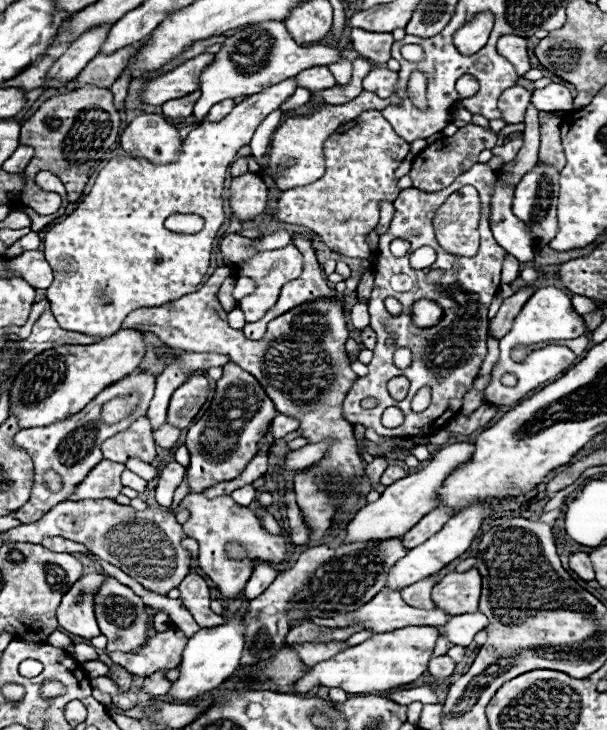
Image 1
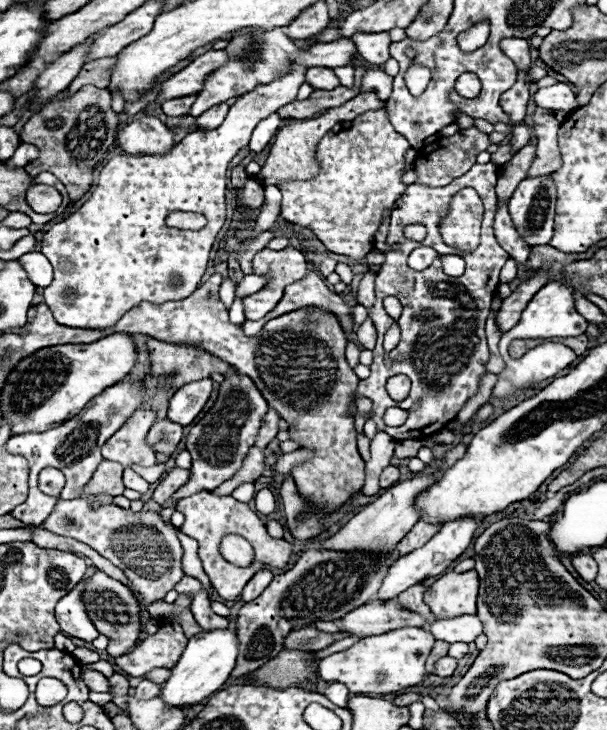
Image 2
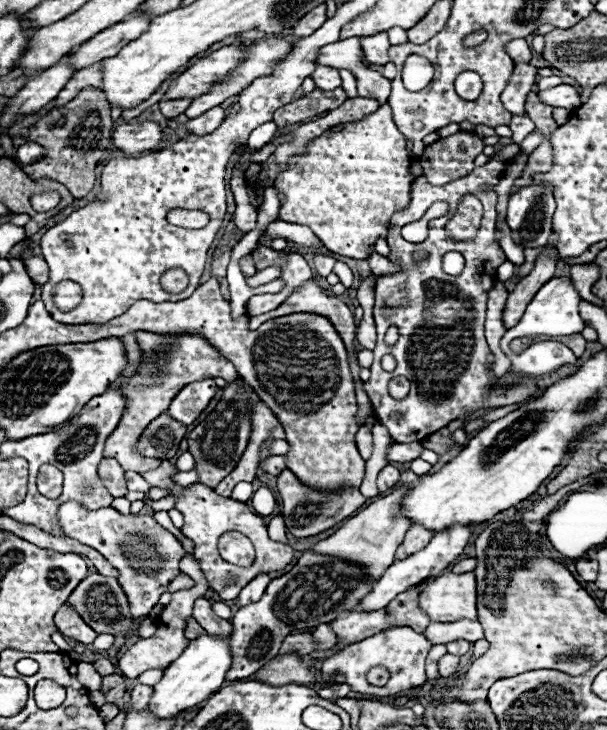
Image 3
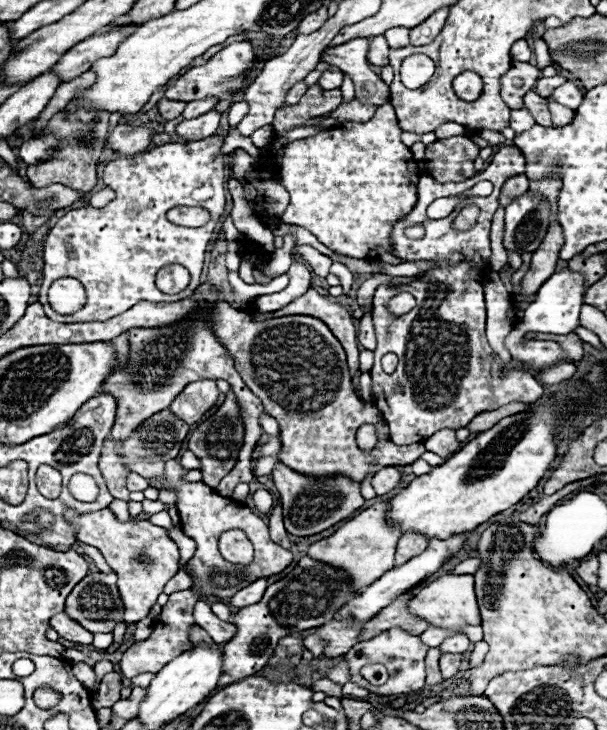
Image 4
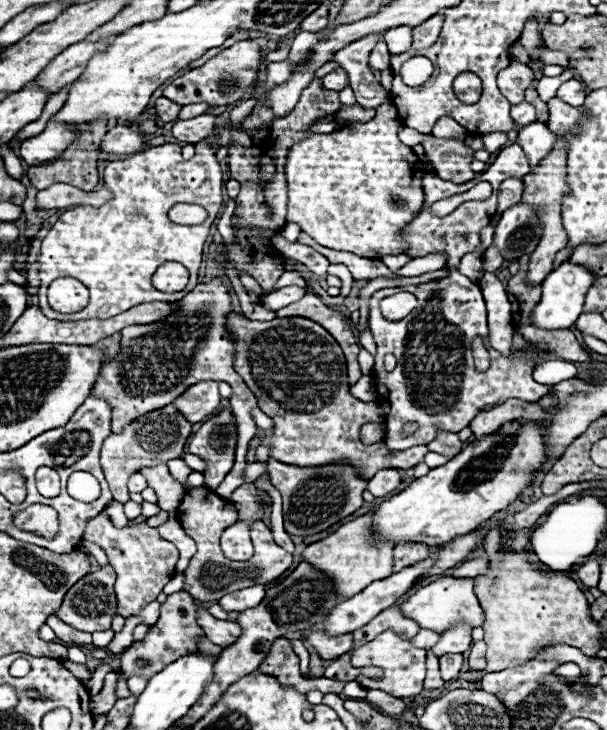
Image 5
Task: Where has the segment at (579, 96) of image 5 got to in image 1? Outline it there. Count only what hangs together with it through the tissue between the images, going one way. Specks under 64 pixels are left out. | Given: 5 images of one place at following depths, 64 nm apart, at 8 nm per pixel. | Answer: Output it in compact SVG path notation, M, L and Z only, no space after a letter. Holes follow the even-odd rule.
M548 84L546 88L532 92L532 104L542 112L570 112L572 106L572 94L564 84Z

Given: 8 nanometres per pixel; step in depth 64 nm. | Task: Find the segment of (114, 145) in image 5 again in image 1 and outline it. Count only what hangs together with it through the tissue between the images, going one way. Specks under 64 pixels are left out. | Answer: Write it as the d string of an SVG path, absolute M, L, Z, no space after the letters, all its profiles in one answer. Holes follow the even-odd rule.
M158 114L134 118L120 134L120 146L132 156L146 156L154 164L170 164L180 154L180 134Z

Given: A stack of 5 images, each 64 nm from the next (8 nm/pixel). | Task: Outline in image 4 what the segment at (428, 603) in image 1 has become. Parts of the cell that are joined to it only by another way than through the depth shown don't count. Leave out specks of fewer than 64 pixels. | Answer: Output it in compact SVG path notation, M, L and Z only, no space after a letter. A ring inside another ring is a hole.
M402 594L388 608L384 608L372 620L368 620L360 632L360 640L370 640L372 636L378 636L380 632L386 632L392 626L398 626L400 630L404 630L412 636L420 636L420 632L424 632L424 628L428 628L428 624L424 624L420 618L416 618L408 612L410 598L412 598L410 594Z

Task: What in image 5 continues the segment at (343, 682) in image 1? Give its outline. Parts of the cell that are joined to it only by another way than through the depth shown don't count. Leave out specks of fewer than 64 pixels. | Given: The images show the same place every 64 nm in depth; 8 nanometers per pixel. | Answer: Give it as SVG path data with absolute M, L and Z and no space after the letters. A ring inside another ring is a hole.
M386 630L382 634L378 634L372 642L356 648L352 652L352 666L356 668L366 668L366 666L378 666L384 670L384 678L382 680L370 680L366 676L358 676L356 682L360 682L364 688L368 690L382 690L388 692L396 698L410 698L422 692L422 682L426 676L426 650L422 648L414 648L410 644L410 640L402 640L400 636L396 636L392 630Z

